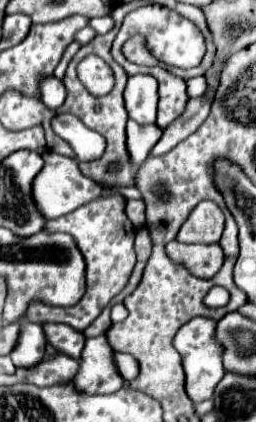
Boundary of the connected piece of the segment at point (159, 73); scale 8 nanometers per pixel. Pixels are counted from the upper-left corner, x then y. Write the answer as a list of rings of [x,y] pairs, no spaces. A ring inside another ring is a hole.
[[[127,58],[114,60],[123,67],[127,74],[151,74],[157,82],[159,82],[159,110],[157,110],[157,126],[165,128],[169,122],[173,122],[185,108],[187,102],[187,94],[185,94],[185,82],[173,74],[169,74],[165,68],[155,66],[155,68],[147,68],[147,66],[137,66],[133,62],[129,62]]]

